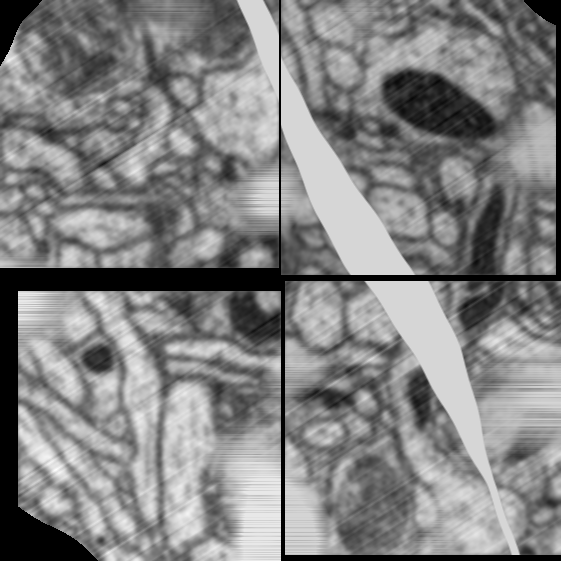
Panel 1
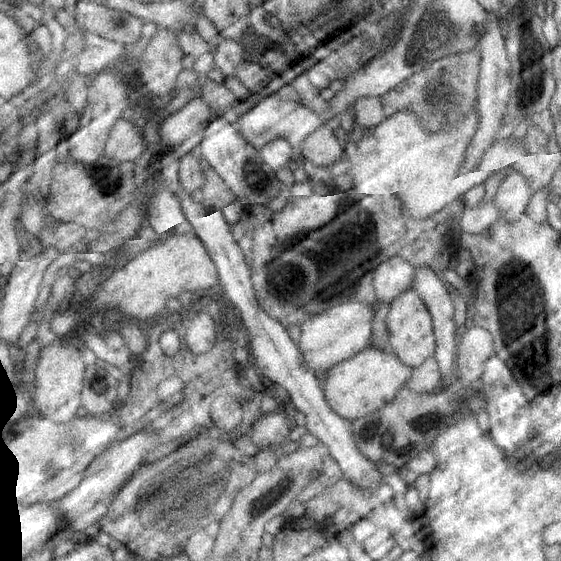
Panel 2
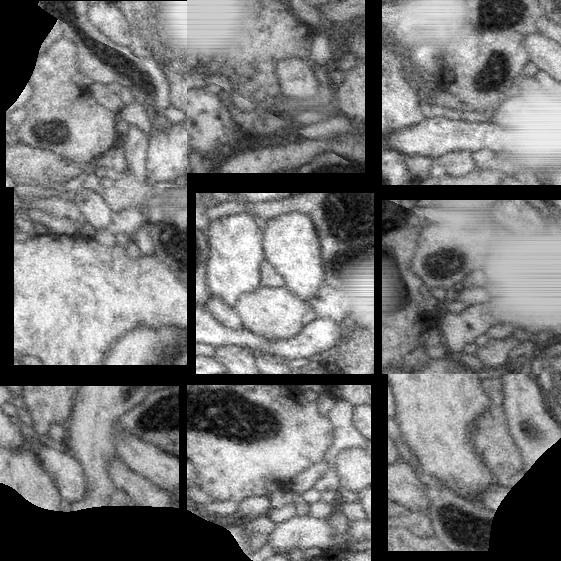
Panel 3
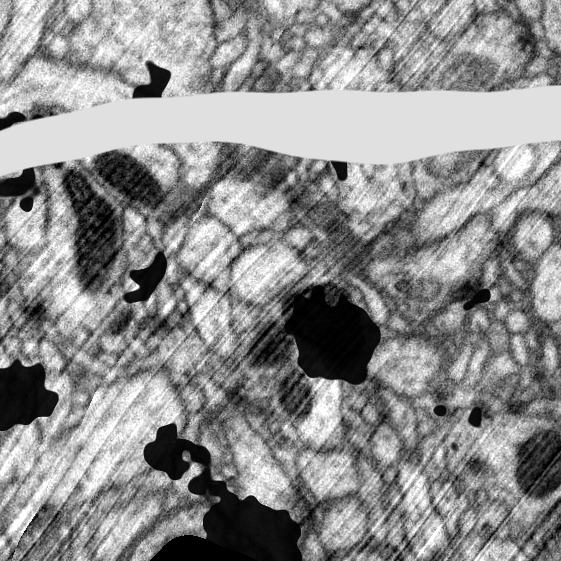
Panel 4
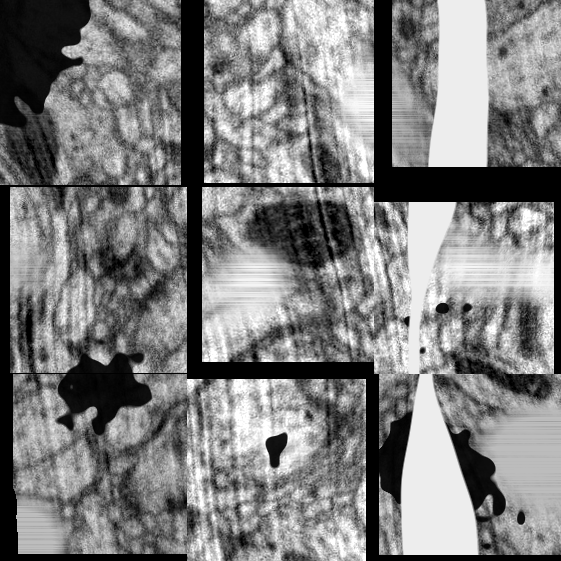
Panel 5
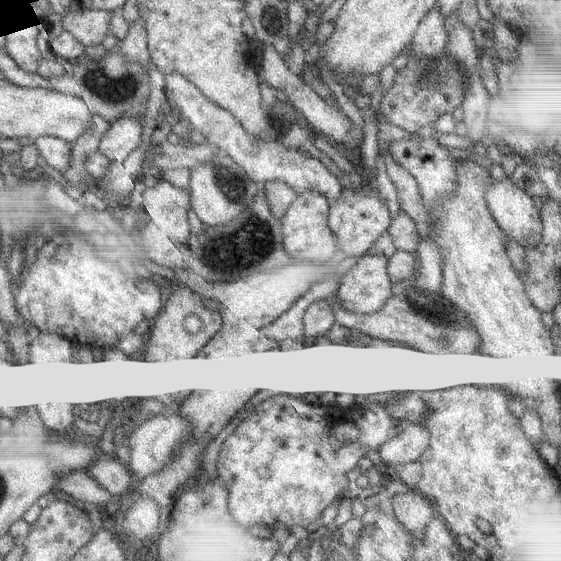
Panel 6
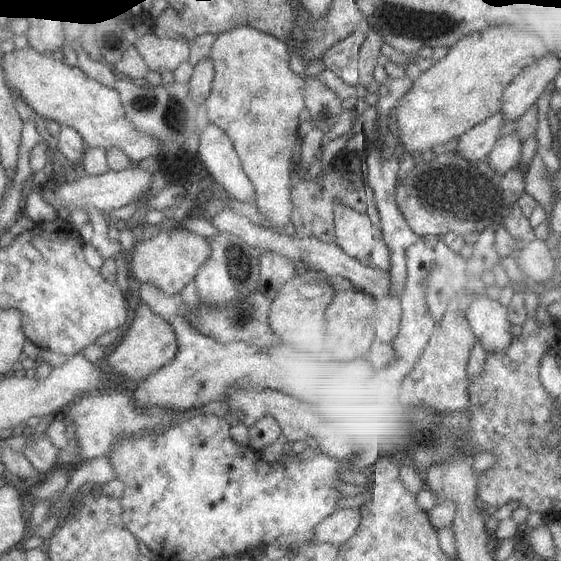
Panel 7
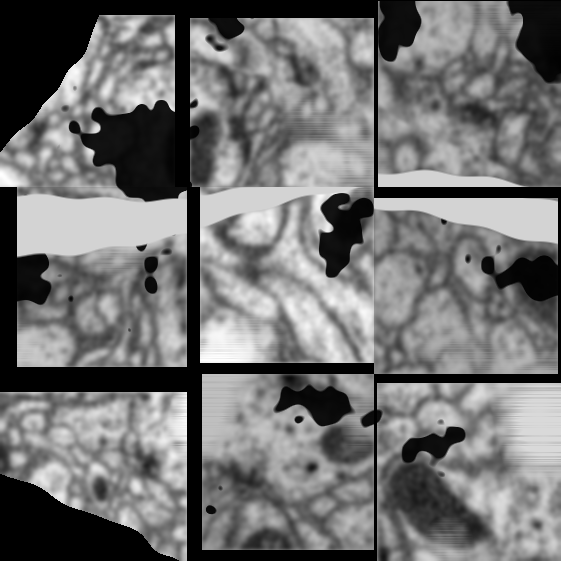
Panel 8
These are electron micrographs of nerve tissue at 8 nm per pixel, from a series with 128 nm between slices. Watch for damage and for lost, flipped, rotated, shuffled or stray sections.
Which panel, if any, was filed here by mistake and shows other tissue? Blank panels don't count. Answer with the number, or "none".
none

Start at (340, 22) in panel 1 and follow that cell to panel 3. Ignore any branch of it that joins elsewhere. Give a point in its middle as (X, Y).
(398, 483)

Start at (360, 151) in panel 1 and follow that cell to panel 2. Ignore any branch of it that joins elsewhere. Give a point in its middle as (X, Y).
(321, 251)

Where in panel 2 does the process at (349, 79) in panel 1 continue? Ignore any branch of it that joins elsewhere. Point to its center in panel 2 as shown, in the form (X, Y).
(513, 196)

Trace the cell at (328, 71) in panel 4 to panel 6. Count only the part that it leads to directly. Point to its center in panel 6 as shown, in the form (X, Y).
(285, 469)

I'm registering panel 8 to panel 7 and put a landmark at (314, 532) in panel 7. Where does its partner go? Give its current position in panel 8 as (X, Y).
(313, 484)

